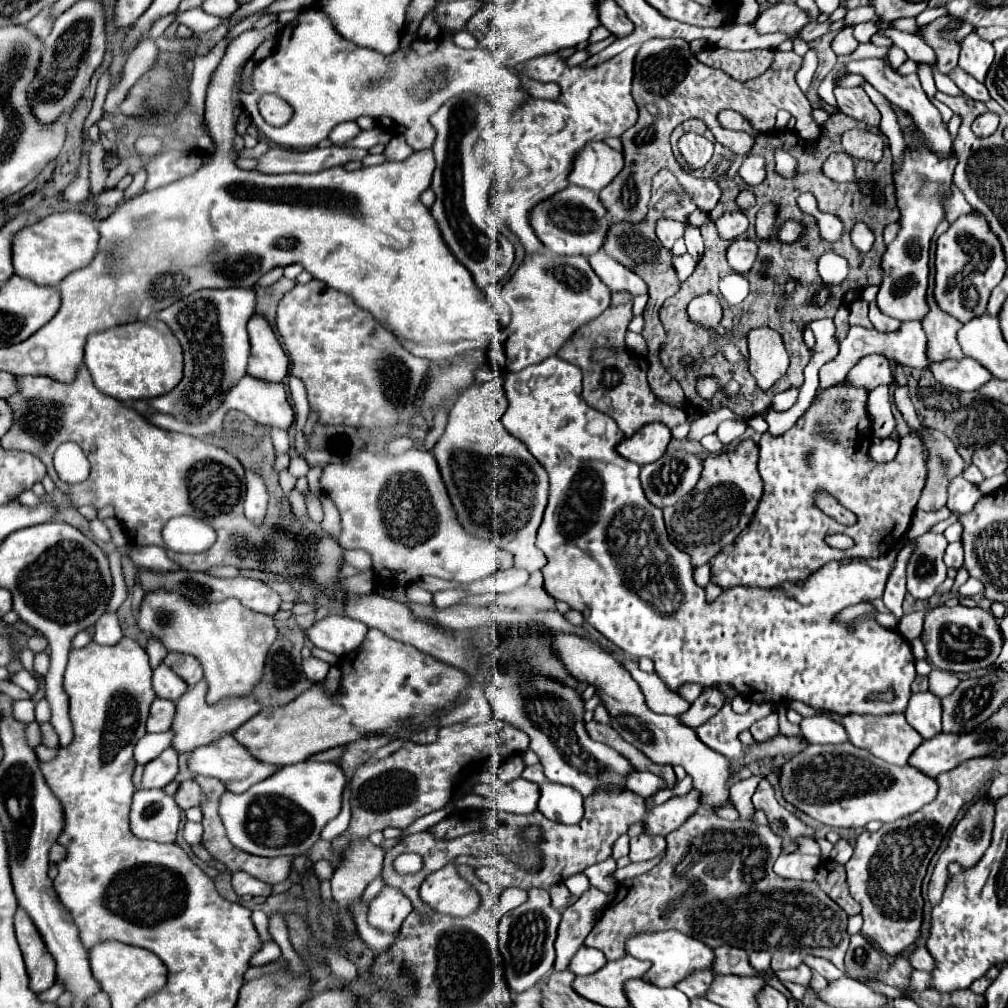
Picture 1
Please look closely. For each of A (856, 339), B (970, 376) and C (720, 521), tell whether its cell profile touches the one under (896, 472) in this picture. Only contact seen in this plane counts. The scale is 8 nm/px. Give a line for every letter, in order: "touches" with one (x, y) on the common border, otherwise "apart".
A: touches (829, 388)
B: apart
C: touches (753, 509)

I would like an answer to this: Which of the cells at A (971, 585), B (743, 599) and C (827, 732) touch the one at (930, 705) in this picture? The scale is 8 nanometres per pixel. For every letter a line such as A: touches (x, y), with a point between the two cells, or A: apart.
A: apart
B: touches (908, 702)
C: apart

